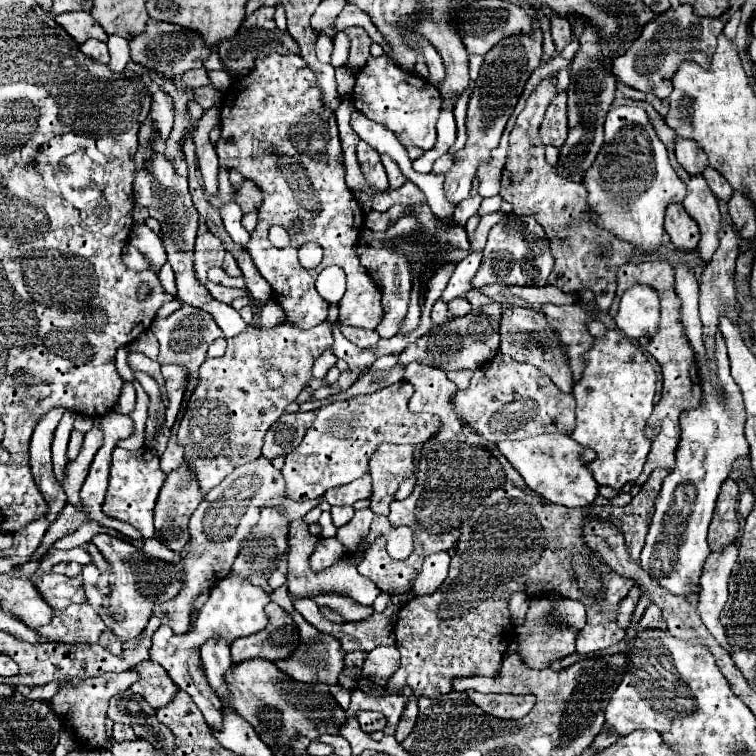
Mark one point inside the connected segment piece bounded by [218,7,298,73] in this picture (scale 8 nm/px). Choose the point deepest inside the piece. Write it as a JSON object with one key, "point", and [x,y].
{"point":[258,35]}

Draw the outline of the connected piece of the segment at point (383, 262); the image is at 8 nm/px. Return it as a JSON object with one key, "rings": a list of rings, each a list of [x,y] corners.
{"rings":[[[364,247],[362,255],[360,255],[360,263],[370,269],[370,271],[378,271],[380,275],[380,289],[382,289],[382,307],[384,307],[384,319],[382,323],[376,327],[380,337],[392,337],[394,333],[398,333],[400,321],[406,315],[408,309],[408,301],[410,301],[410,287],[412,287],[412,263],[408,259],[406,253],[402,253],[400,249],[392,249],[392,247]]]}

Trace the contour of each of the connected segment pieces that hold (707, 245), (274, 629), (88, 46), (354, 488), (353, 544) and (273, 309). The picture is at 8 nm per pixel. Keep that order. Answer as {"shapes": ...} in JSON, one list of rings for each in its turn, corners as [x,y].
{"shapes":[[[[702,173],[690,175],[686,185],[688,185],[688,193],[686,193],[682,205],[686,207],[690,217],[696,219],[696,223],[700,227],[702,239],[698,243],[698,251],[700,251],[700,257],[706,261],[718,247],[716,233],[718,233],[718,227],[722,225],[722,217],[718,211],[718,199],[710,191]]],[[[276,603],[266,605],[270,623],[254,635],[236,639],[230,647],[232,663],[242,663],[248,659],[288,659],[300,645],[300,633],[294,619]]],[[[88,39],[86,43],[80,45],[80,51],[86,55],[86,57],[92,57],[100,63],[108,63],[110,61],[110,55],[108,55],[108,47],[106,43],[98,41],[98,39]]],[[[366,473],[364,477],[348,483],[348,485],[330,489],[328,493],[324,493],[324,499],[330,505],[354,505],[354,501],[370,497],[370,491],[372,491],[372,481],[370,481],[370,475]]],[[[360,509],[360,511],[356,511],[356,515],[350,523],[346,523],[344,527],[338,529],[336,539],[344,545],[344,549],[348,553],[354,553],[358,549],[358,545],[366,539],[366,535],[370,533],[372,519],[374,519],[372,509]]],[[[272,299],[272,301],[270,301],[270,305],[266,303],[262,308],[255,308],[254,320],[256,327],[259,326],[260,329],[270,329],[270,327],[276,327],[276,325],[284,323],[284,321],[286,321],[286,315],[284,315],[282,307]]]]}

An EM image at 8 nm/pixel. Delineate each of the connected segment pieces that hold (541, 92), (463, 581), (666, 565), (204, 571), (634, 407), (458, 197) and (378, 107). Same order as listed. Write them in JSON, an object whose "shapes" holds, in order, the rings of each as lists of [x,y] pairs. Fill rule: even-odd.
{"shapes":[[[[548,75],[530,93],[524,111],[518,115],[516,125],[510,133],[510,151],[508,163],[502,171],[500,197],[514,205],[516,215],[530,215],[544,227],[552,255],[556,259],[556,265],[548,277],[548,285],[554,285],[564,293],[590,289],[596,297],[596,309],[608,311],[616,293],[616,273],[638,251],[632,243],[618,239],[612,231],[602,229],[592,221],[592,211],[586,201],[588,191],[582,183],[578,185],[558,177],[554,167],[544,161],[542,141],[538,139],[538,127],[554,95],[556,75]]],[[[458,423],[458,437],[454,433],[452,439],[440,441],[430,439],[422,447],[422,459],[418,469],[418,479],[414,491],[402,501],[394,500],[390,504],[392,515],[388,515],[392,527],[406,525],[413,532],[414,549],[404,561],[396,561],[386,553],[386,541],[384,537],[376,537],[374,543],[364,551],[364,557],[357,566],[358,572],[374,581],[380,591],[398,595],[406,593],[410,589],[410,579],[416,575],[422,559],[434,551],[448,551],[458,541],[458,547],[454,547],[452,555],[452,571],[446,577],[446,581],[426,597],[414,597],[408,605],[404,605],[402,611],[402,647],[398,647],[402,655],[400,669],[388,679],[386,691],[388,693],[400,693],[402,689],[410,687],[412,697],[438,697],[448,691],[452,691],[452,679],[458,677],[494,677],[502,665],[502,657],[508,649],[508,645],[514,639],[512,633],[512,621],[508,613],[508,597],[514,591],[524,591],[530,597],[548,597],[550,593],[560,593],[568,599],[580,599],[586,607],[588,623],[578,635],[576,651],[578,653],[592,653],[598,649],[606,649],[614,643],[620,643],[624,639],[624,629],[620,629],[616,617],[618,617],[618,603],[624,599],[636,583],[632,579],[620,577],[618,573],[610,571],[608,565],[600,565],[596,557],[592,557],[590,549],[582,541],[582,525],[584,525],[584,509],[568,509],[550,501],[544,501],[538,493],[530,491],[526,487],[524,479],[510,467],[506,457],[498,451],[498,447],[474,433],[470,433],[464,425]],[[572,553],[586,553],[592,557],[592,565],[602,573],[604,581],[604,593],[600,593],[602,601],[594,603],[592,595],[582,593],[574,581],[574,571],[570,565]],[[430,613],[438,613],[442,619],[442,627],[434,627]]],[[[676,263],[674,273],[676,273],[676,283],[674,283],[676,295],[682,301],[682,327],[690,341],[690,347],[694,349],[698,375],[702,379],[702,397],[696,407],[690,407],[680,415],[682,435],[680,435],[680,445],[676,449],[676,467],[664,479],[662,491],[658,495],[656,511],[652,515],[652,523],[646,535],[646,545],[640,553],[640,565],[654,581],[658,581],[660,587],[696,605],[702,567],[704,567],[706,555],[710,555],[706,533],[714,513],[716,497],[720,493],[722,481],[732,471],[734,459],[748,455],[748,443],[744,439],[744,427],[742,427],[742,423],[746,421],[746,411],[744,411],[740,389],[730,375],[726,345],[720,331],[714,335],[714,341],[716,341],[714,359],[708,357],[708,351],[702,339],[702,321],[698,315],[696,275],[690,271],[688,263]],[[712,375],[716,375],[718,385],[714,385]],[[688,583],[696,587],[692,593],[688,593],[686,589]]],[[[258,457],[242,467],[236,467],[218,487],[214,487],[210,493],[206,493],[206,497],[202,499],[202,503],[198,505],[198,509],[192,513],[190,517],[190,551],[182,557],[182,589],[180,593],[154,607],[154,615],[158,615],[158,619],[168,625],[170,629],[174,629],[176,633],[186,633],[192,621],[192,611],[194,611],[194,601],[210,591],[220,579],[220,573],[230,575],[234,559],[238,557],[238,551],[242,547],[242,543],[248,539],[248,535],[252,533],[254,525],[260,519],[260,509],[262,507],[280,507],[280,513],[284,517],[288,517],[290,521],[304,517],[312,507],[316,507],[320,501],[290,501],[286,499],[286,495],[282,495],[284,491],[284,479],[282,473],[278,469],[272,467],[272,463],[264,457]]],[[[616,331],[596,337],[582,359],[584,371],[572,391],[576,399],[576,425],[568,435],[582,447],[596,451],[596,459],[586,465],[596,483],[620,489],[624,483],[638,479],[652,447],[644,425],[654,407],[656,373],[640,349]]],[[[536,27],[534,35],[514,35],[510,39],[502,39],[502,43],[494,45],[486,57],[484,65],[480,69],[478,79],[474,81],[474,89],[468,103],[468,117],[466,117],[466,133],[468,141],[464,149],[454,153],[452,169],[446,173],[444,181],[444,195],[450,203],[458,205],[466,195],[470,195],[472,179],[476,177],[476,171],[480,165],[486,165],[492,161],[492,149],[500,143],[502,131],[512,115],[514,103],[518,101],[522,87],[526,85],[526,79],[530,77],[530,71],[538,67],[542,59],[542,31]]],[[[382,55],[376,59],[368,59],[368,63],[362,69],[362,75],[358,75],[358,95],[354,93],[354,105],[368,119],[386,125],[404,147],[434,147],[436,119],[442,107],[442,95],[436,87],[432,87],[416,73],[408,73],[396,67],[396,63],[392,63],[390,57]]]]}

